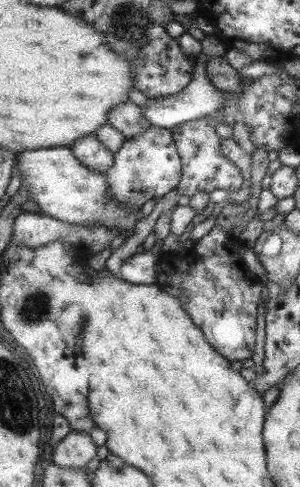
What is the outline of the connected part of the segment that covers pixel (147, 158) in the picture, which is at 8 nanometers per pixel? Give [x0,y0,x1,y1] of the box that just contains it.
[106,126,183,210]

